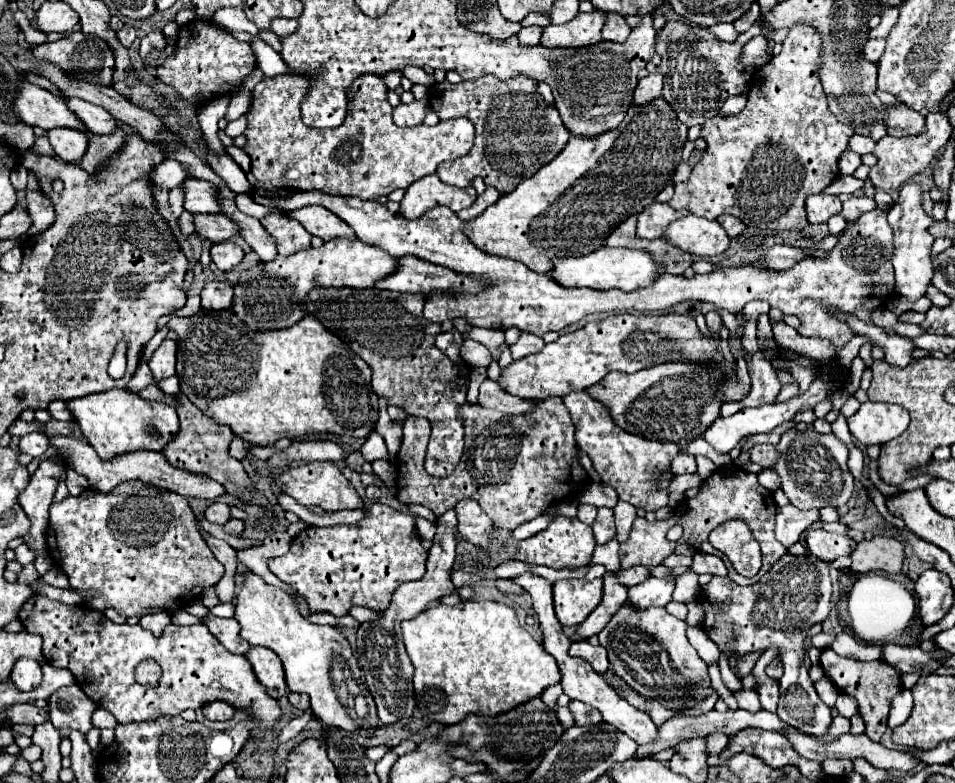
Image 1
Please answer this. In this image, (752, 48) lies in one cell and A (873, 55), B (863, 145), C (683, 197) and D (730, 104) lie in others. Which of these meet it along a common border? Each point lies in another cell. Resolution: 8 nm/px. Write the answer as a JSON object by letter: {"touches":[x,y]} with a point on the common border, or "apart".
{"A":"apart","B":"apart","C":{"touches":[762,65]},"D":"apart"}

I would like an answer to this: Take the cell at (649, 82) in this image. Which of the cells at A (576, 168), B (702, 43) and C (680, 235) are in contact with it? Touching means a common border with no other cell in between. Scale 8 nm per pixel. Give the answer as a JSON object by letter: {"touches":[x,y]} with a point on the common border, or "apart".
{"A":{"touches":[647,101]},"B":{"touches":[663,79]},"C":"apart"}

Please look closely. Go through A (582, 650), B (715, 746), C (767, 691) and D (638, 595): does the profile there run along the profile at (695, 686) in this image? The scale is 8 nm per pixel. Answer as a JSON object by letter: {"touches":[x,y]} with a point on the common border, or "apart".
{"A":{"touches":[607,655]},"B":"apart","C":"apart","D":{"touches":[645,607]}}

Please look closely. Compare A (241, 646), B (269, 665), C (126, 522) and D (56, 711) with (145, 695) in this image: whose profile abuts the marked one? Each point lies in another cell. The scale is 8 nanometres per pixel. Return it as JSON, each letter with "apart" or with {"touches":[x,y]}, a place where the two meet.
{"A":{"touches":[220,641]},"B":{"touches":[258,679]},"C":{"touches":[92,608]},"D":{"touches":[88,696]}}

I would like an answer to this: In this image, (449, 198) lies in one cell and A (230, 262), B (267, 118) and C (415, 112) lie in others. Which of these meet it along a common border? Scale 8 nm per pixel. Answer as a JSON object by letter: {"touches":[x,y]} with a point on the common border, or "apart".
{"A":"apart","B":{"touches":[420,177]},"C":"apart"}

